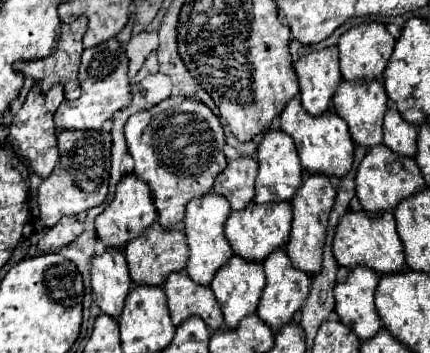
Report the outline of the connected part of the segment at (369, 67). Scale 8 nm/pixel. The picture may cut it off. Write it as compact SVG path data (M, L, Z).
M362 22L340 36L340 70L346 80L382 78L394 40L382 22Z

